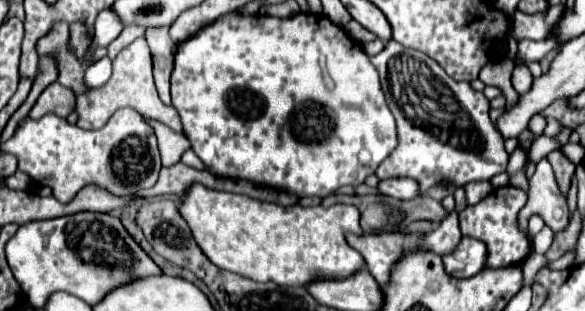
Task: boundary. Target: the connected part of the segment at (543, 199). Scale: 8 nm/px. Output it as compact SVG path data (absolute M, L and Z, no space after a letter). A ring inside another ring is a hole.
M541 159L537 163L537 169L529 179L527 195L527 203L518 214L520 229L528 227L529 217L533 213L539 213L545 225L549 225L553 231L561 231L567 225L567 199L561 195L561 189L557 187L557 179L547 159Z

